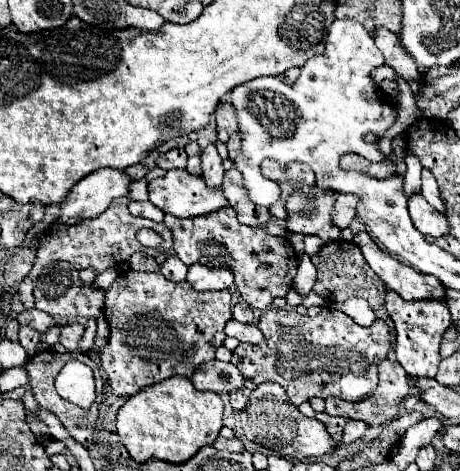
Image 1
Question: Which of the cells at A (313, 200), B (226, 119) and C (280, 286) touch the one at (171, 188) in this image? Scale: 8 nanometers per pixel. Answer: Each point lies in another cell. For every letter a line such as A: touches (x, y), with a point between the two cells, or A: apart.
A: apart
B: apart
C: touches (196, 215)

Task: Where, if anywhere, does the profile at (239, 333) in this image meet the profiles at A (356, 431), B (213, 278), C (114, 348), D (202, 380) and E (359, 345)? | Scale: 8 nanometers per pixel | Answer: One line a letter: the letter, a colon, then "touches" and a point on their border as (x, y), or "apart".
A: apart
B: apart
C: touches (224, 327)
D: apart
E: touches (259, 340)

